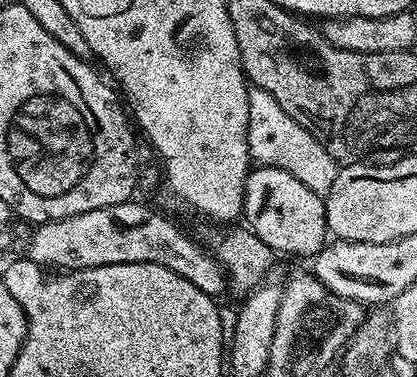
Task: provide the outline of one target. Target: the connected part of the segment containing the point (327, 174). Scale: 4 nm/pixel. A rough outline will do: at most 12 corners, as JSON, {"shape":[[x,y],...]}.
{"shape":[[268,90],[248,94],[255,165],[288,170],[320,197],[340,165]]}

